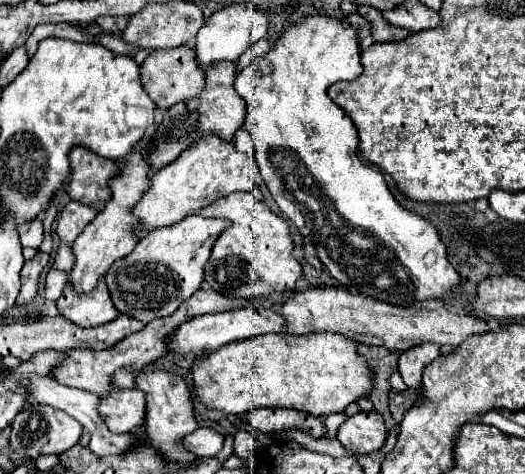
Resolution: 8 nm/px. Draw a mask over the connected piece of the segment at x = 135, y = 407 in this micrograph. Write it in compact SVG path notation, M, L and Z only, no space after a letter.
M111 381L109 393L99 403L99 415L113 433L129 433L143 425L145 393L141 389L119 389Z

